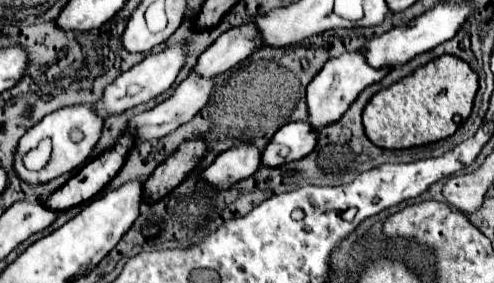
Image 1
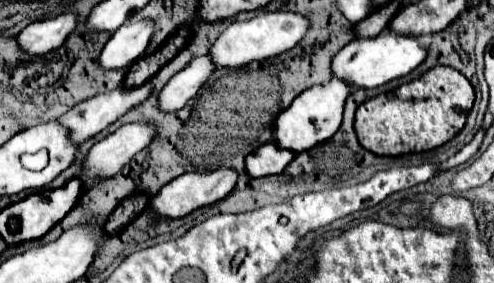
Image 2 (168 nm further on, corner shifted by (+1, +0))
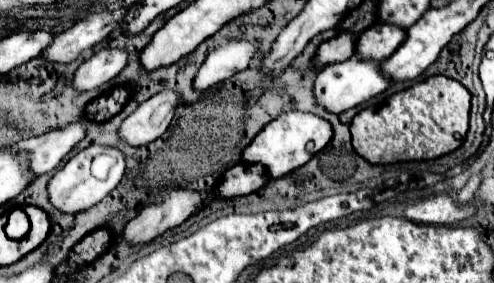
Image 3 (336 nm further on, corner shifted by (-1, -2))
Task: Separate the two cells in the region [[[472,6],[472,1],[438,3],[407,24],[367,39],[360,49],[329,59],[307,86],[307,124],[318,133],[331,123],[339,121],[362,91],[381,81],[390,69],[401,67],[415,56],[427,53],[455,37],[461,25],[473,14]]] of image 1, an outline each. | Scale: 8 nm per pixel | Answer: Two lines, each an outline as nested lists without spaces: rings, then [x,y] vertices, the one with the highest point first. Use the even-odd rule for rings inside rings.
[[[472,1],[469,2],[446,2],[438,3],[428,12],[424,12],[414,20],[407,22],[399,27],[384,32],[381,36],[367,39],[361,47],[361,53],[369,66],[380,70],[382,68],[392,69],[401,67],[407,62],[413,60],[415,56],[429,52],[439,44],[447,42],[455,37],[459,28],[466,22],[468,17],[474,12]]]
[[[361,48],[349,53],[344,53],[329,59],[323,69],[321,69],[306,89],[307,103],[307,124],[315,132],[321,131],[324,127],[335,123],[350,109],[350,106],[355,103],[355,99],[359,97],[367,86],[381,81],[390,69],[382,68],[375,70],[367,64],[365,57],[361,53]]]

